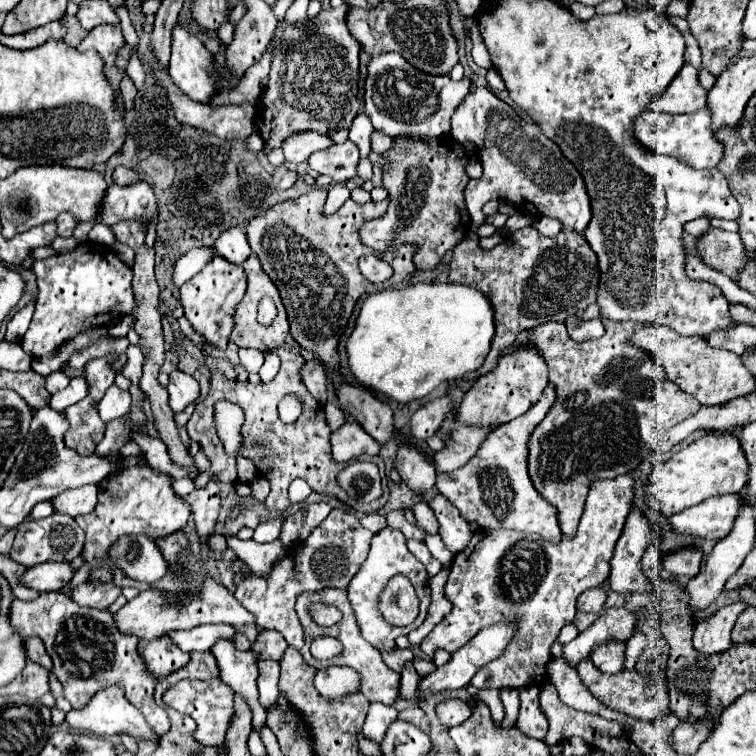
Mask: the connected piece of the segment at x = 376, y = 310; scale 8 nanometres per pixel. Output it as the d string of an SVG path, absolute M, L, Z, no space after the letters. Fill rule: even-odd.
M409 284L405 288L375 292L361 304L357 326L347 340L351 372L359 384L383 392L399 404L409 404L427 396L441 382L459 380L483 364L491 350L491 336L495 334L491 320L495 316L491 316L487 296L463 284Z

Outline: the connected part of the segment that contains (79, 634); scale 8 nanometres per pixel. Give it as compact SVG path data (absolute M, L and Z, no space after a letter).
M41 592L33 602L13 600L11 604L11 624L21 632L23 638L39 636L53 660L53 674L63 686L65 698L73 708L83 708L89 698L105 686L121 682L127 700L145 716L147 724L163 736L169 730L169 718L163 708L153 700L153 690L157 678L145 670L145 662L137 652L137 638L123 636L115 630L113 614L109 610L83 608L65 596L63 592Z

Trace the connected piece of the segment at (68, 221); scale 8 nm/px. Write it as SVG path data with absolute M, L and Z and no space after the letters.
M61 214L57 220L57 234L63 238L69 238L73 234L73 228L77 226L75 218L71 214Z

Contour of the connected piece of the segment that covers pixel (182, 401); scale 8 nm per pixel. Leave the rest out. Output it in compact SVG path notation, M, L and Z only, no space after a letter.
M173 370L169 374L169 406L173 412L181 412L185 410L189 404L193 404L199 396L199 384L193 376L181 372L181 370Z

